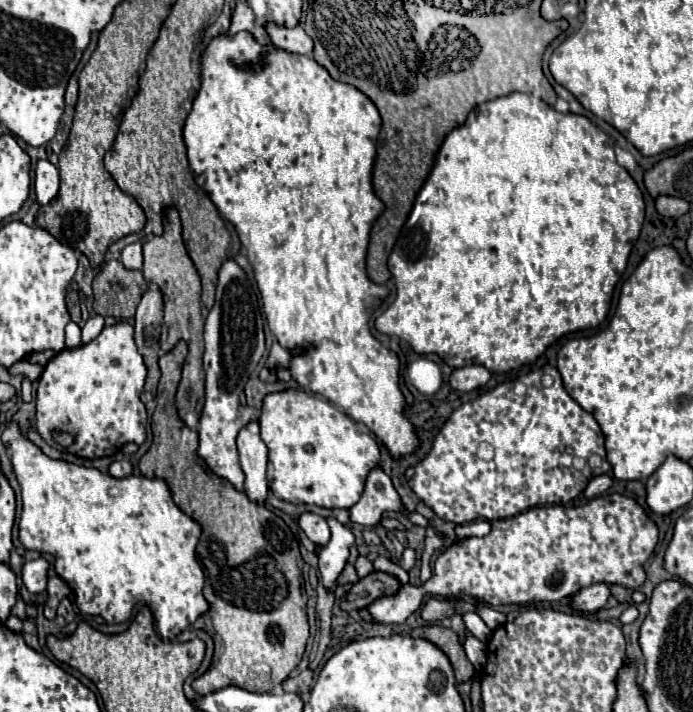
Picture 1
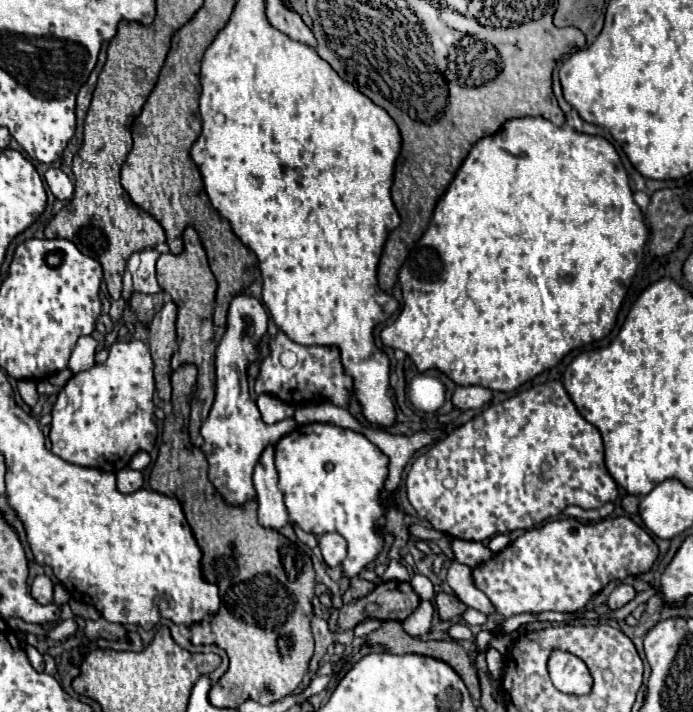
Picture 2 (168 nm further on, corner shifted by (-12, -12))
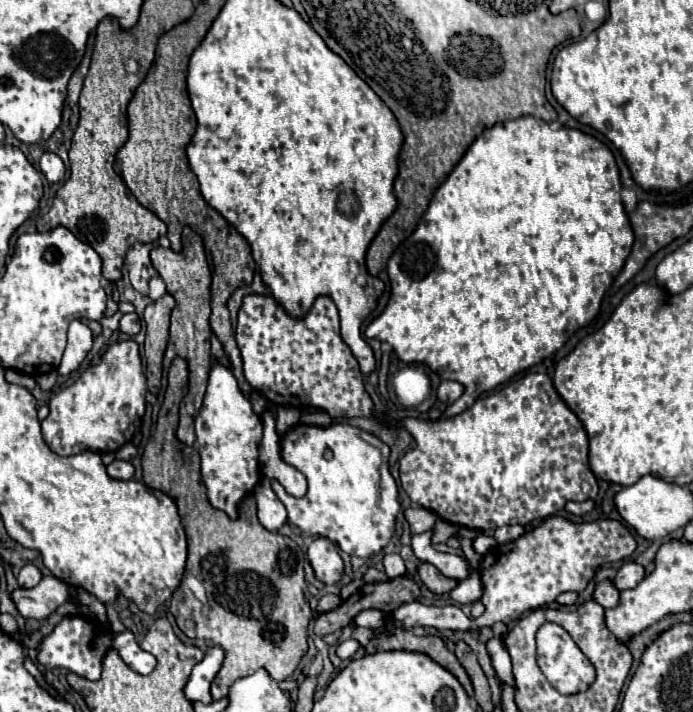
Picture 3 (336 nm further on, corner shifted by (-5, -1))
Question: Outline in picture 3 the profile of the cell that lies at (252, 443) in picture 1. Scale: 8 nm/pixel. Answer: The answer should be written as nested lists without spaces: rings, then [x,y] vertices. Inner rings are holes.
[[[263,477],[253,493],[257,499],[261,525],[269,531],[279,531],[287,523],[287,511],[285,511],[285,505],[273,493],[271,481],[267,477]]]

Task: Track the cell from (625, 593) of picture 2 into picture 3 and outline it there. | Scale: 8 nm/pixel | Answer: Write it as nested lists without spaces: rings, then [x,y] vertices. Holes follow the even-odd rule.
[[[625,561],[625,563],[621,565],[621,569],[617,571],[613,583],[615,583],[615,587],[617,587],[619,591],[623,591],[623,589],[633,589],[633,587],[637,587],[637,585],[643,581],[643,577],[645,577],[645,567],[643,567],[643,565],[639,565],[639,563],[635,563],[635,561]]]

